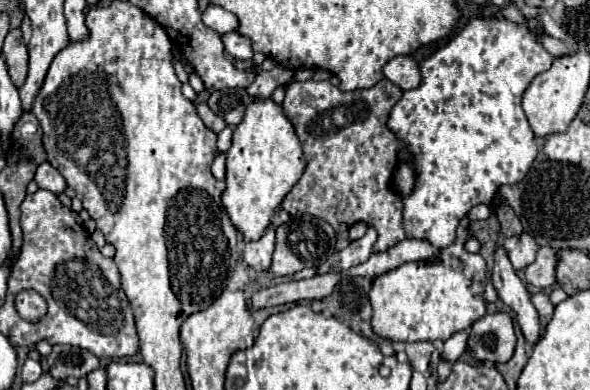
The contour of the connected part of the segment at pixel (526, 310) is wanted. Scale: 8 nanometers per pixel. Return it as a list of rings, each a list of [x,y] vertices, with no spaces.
[[[495,247],[495,267],[491,273],[491,283],[495,285],[499,299],[515,311],[517,323],[521,325],[527,343],[537,343],[541,335],[537,309],[529,299],[527,287],[511,267],[511,261],[507,259],[507,251],[503,251],[503,247]]]

